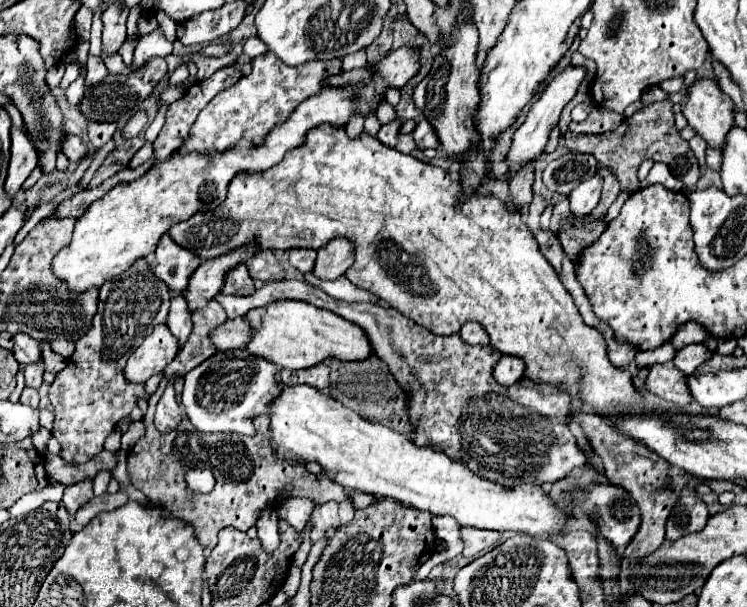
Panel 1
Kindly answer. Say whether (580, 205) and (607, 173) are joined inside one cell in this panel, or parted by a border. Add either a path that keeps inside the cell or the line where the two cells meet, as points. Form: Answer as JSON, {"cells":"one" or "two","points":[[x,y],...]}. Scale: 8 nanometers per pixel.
{"cells":"two","points":[[591,215],[591,212],[599,205],[599,202],[601,201],[602,191],[604,188],[604,178],[601,176],[601,174],[598,173]]}

